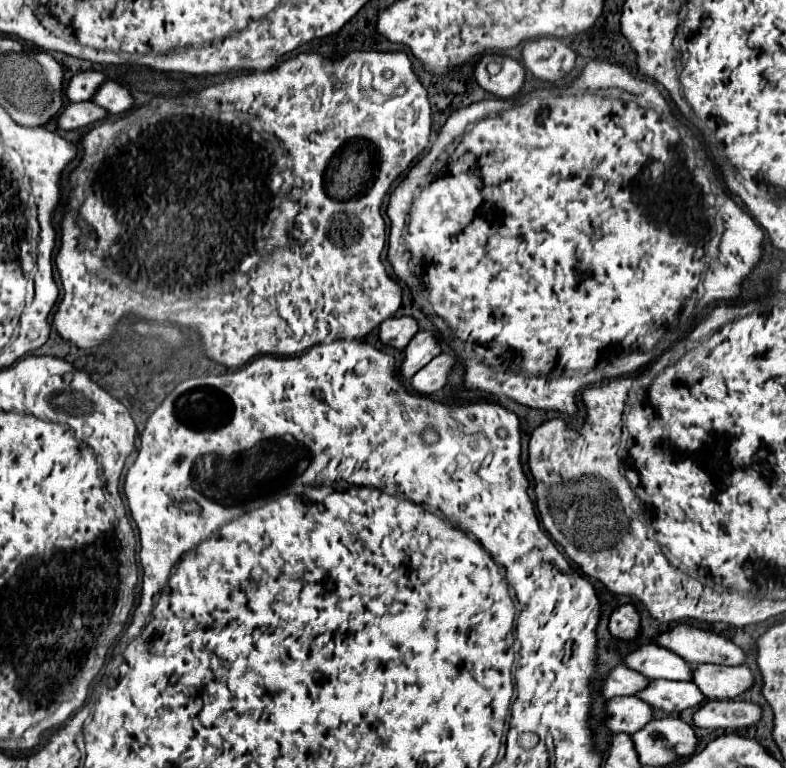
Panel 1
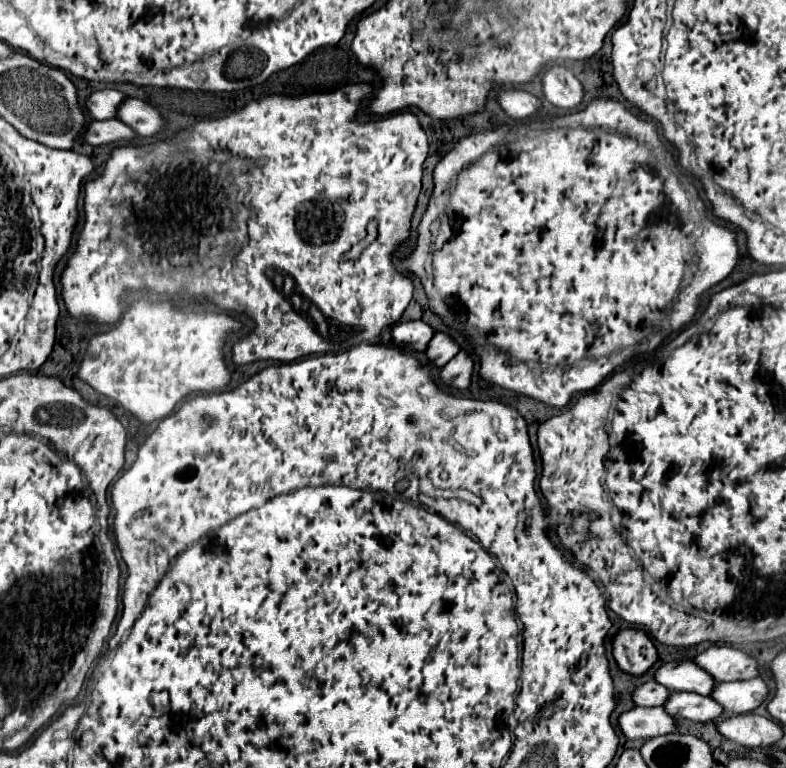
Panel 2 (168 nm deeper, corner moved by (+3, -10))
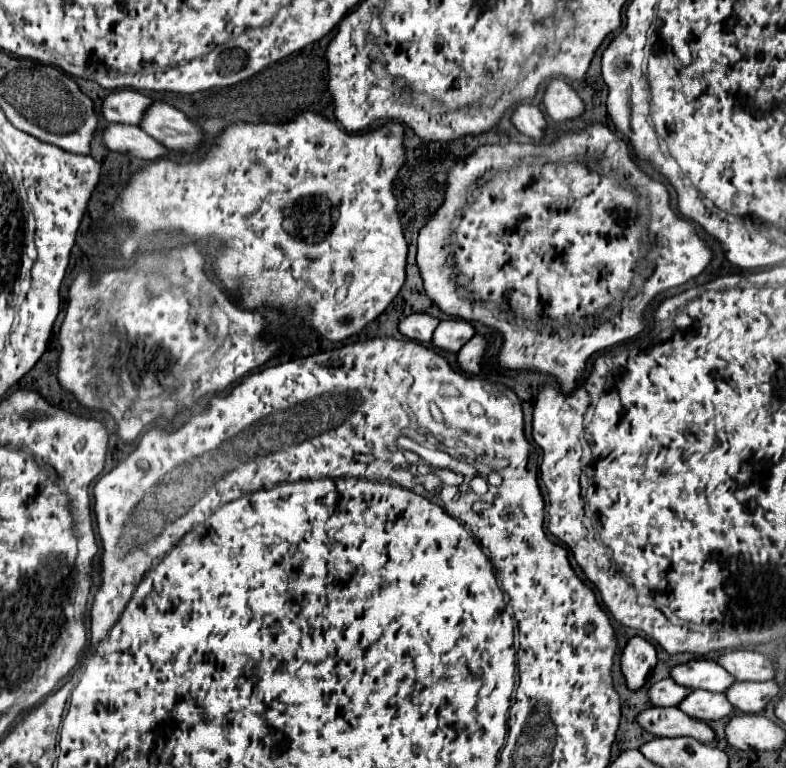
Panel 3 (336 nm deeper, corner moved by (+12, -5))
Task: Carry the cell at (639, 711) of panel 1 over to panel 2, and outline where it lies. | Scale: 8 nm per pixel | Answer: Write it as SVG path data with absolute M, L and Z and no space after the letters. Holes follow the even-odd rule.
M632 708L620 716L620 728L626 738L656 738L678 730L676 718L666 714L664 708Z

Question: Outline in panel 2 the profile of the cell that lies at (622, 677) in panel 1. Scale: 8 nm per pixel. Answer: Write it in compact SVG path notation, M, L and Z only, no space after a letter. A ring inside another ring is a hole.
M646 682L634 692L634 702L638 706L664 706L670 696L670 690L658 682Z

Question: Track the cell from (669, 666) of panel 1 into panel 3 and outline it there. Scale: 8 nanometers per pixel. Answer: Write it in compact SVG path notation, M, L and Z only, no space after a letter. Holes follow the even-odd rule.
M691 659L683 665L671 667L669 673L671 679L683 687L705 689L715 693L723 693L725 687L729 687L729 683L735 683L735 679L723 667L709 659Z

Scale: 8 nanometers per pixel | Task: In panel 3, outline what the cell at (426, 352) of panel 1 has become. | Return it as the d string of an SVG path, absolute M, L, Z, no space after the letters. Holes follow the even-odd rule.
M455 319L441 321L433 333L433 345L443 351L457 353L463 347L463 343L467 343L473 335L475 335L475 329L467 321L455 321Z

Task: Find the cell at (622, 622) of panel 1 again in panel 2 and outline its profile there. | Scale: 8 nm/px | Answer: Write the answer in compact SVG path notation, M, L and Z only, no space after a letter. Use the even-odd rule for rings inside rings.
M636 628L622 630L614 638L612 646L618 666L632 676L646 674L652 668L652 664L658 660L656 646L644 630L636 630Z

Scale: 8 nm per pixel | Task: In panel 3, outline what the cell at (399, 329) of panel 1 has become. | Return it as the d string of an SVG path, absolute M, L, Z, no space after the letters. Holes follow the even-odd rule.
M415 313L415 315L405 317L399 323L399 331L407 339L413 339L417 343L427 345L427 343L431 343L431 335L433 335L437 325L439 325L439 319L435 319L431 315L425 315L425 313Z

